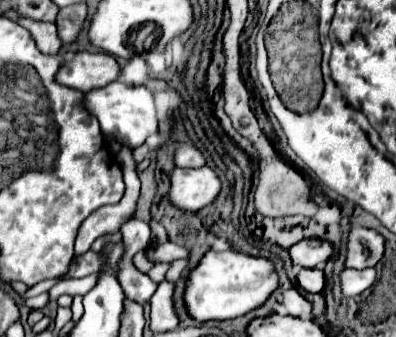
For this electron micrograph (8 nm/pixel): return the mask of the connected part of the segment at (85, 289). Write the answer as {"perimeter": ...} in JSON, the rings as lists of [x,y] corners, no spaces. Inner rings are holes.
{"perimeter":[[[99,272],[88,275],[80,279],[68,279],[62,280],[49,291],[50,301],[57,300],[63,294],[85,295],[91,290],[97,283]]]}

